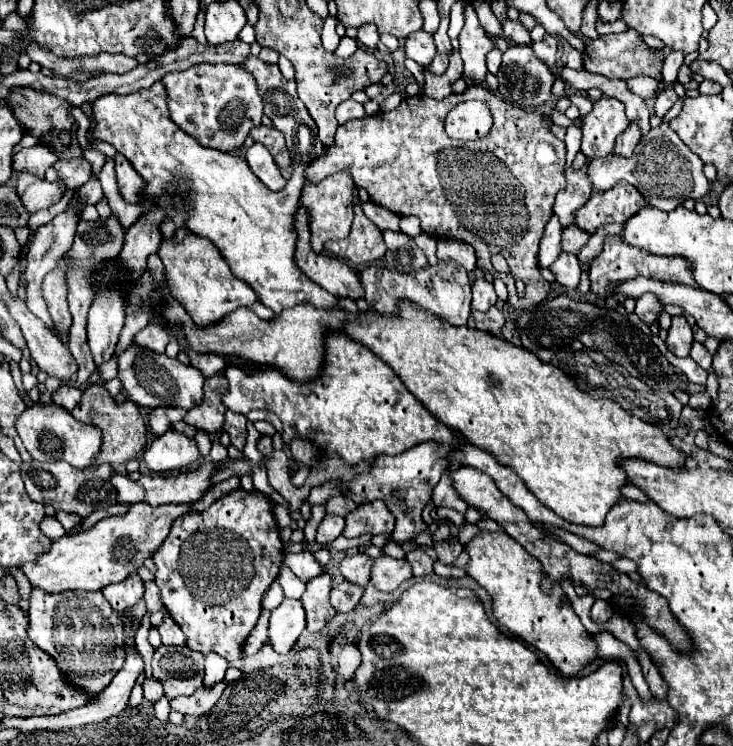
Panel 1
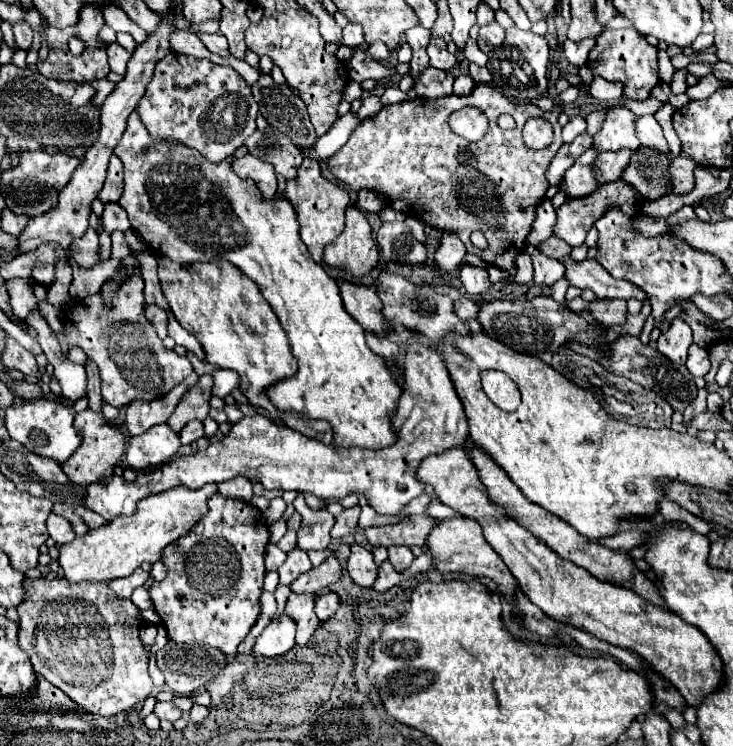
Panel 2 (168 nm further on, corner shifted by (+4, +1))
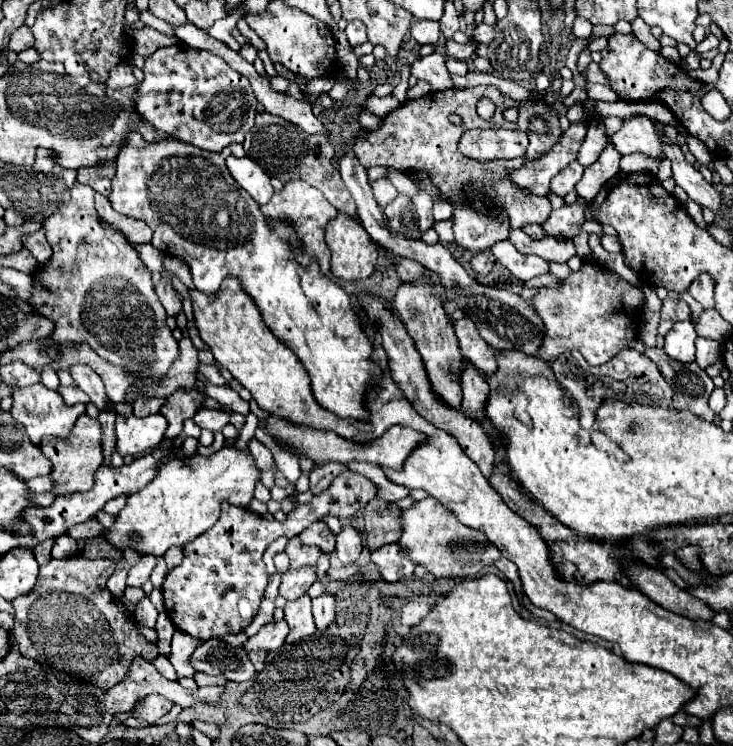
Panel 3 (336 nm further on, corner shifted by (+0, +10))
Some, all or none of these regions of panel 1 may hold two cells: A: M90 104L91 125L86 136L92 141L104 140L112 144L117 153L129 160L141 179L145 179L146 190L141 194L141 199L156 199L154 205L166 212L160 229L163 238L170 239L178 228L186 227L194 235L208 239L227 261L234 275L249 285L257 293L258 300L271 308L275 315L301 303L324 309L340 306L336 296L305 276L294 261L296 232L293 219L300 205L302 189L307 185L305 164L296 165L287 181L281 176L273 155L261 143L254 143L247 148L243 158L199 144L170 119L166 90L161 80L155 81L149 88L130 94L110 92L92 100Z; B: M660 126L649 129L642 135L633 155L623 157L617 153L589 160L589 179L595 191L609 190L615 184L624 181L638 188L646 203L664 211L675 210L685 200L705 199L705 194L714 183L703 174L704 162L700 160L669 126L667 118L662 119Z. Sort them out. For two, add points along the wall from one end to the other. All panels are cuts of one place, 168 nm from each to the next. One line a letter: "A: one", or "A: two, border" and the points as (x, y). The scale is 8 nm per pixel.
A: two, border (244, 157), (243, 159), (251, 171), (270, 189), (275, 191), (281, 189), (288, 181)
B: one

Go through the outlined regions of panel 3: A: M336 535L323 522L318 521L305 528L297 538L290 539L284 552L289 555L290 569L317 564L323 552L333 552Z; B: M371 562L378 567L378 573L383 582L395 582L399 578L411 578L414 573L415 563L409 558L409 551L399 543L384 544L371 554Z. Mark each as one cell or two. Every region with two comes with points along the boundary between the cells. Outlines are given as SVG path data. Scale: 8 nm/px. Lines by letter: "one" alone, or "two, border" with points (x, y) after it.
A: two, border (296, 538), (302, 543), (317, 545), (322, 552)
B: one

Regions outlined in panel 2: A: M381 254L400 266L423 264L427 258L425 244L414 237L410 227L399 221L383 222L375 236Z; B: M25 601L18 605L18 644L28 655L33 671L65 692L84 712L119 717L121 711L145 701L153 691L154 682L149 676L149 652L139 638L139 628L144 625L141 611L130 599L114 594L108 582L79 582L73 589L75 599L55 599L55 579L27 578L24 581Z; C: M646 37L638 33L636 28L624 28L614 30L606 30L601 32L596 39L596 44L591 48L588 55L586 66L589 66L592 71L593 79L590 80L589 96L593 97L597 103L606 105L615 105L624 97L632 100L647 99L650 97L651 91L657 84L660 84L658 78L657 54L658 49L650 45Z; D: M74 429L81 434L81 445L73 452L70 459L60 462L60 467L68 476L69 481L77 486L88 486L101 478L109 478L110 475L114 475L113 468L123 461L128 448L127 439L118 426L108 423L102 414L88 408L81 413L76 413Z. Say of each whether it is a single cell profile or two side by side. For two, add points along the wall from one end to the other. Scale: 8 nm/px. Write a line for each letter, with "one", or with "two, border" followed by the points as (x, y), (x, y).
A: one
B: one
C: two, border (593, 76), (596, 74), (606, 80), (618, 81), (623, 87), (625, 96)
D: one

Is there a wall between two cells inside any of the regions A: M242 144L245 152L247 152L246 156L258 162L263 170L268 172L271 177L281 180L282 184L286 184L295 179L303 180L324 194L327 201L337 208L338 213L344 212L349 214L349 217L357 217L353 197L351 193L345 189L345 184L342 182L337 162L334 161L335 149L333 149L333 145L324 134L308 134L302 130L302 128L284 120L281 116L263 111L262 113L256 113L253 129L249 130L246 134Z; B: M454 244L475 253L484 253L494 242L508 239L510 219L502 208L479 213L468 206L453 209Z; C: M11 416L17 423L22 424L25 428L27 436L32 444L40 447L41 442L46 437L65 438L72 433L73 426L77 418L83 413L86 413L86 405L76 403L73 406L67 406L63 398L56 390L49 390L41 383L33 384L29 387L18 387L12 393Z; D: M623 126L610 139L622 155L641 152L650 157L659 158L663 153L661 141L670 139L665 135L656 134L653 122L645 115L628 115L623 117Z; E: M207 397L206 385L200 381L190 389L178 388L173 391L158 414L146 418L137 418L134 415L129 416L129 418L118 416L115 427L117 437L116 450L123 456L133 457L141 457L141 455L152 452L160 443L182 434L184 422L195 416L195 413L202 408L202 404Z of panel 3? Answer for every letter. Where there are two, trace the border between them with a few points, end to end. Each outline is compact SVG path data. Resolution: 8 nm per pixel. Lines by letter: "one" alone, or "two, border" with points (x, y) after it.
A: one
B: one
C: one
D: one
E: two, border (159, 413), (168, 423), (164, 432), (165, 440)

